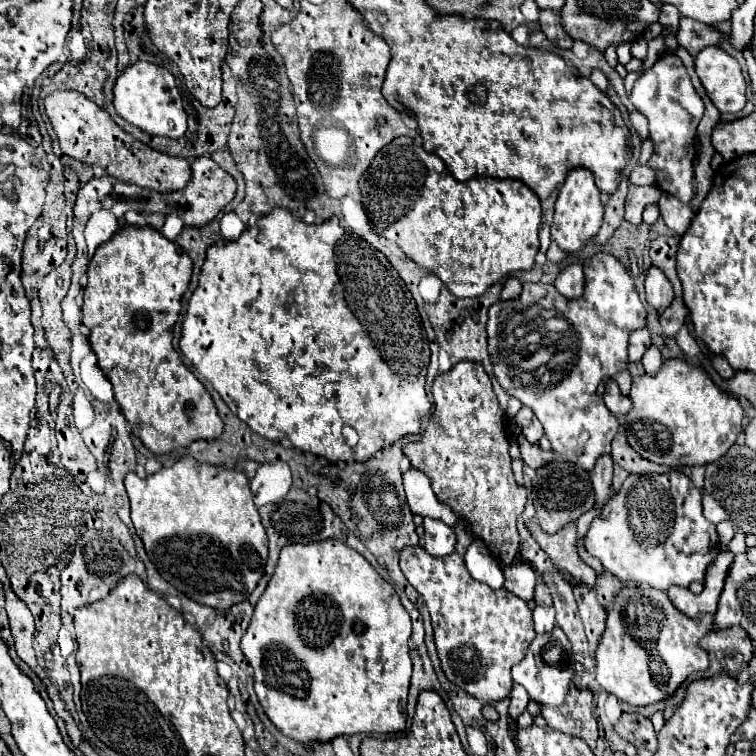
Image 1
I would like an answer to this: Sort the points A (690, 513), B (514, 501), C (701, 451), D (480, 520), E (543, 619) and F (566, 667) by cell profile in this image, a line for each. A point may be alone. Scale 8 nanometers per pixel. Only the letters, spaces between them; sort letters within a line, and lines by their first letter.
A
B D
C
E
F

